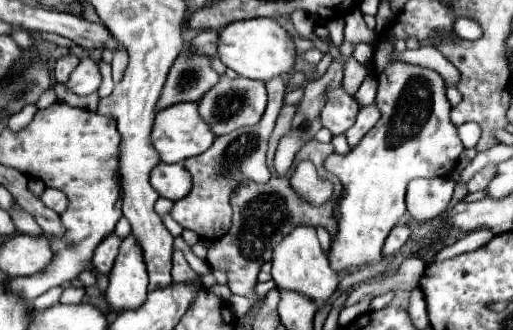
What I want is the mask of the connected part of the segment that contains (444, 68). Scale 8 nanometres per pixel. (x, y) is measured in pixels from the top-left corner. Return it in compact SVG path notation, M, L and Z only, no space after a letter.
M419 47L419 49L405 49L403 53L391 51L393 61L407 61L415 65L423 65L429 69L435 69L447 85L457 85L459 83L459 71L453 67L435 47Z

